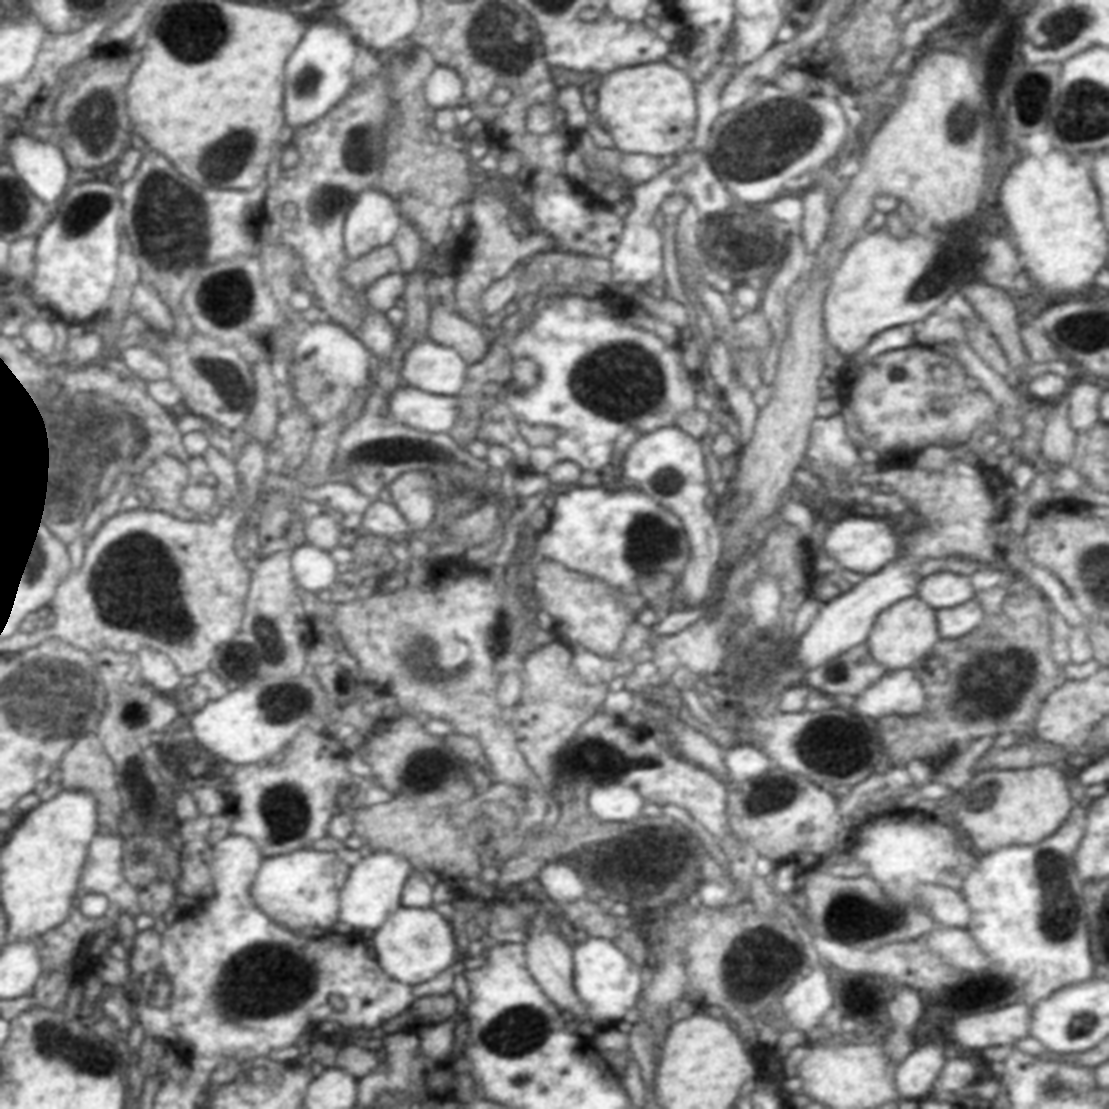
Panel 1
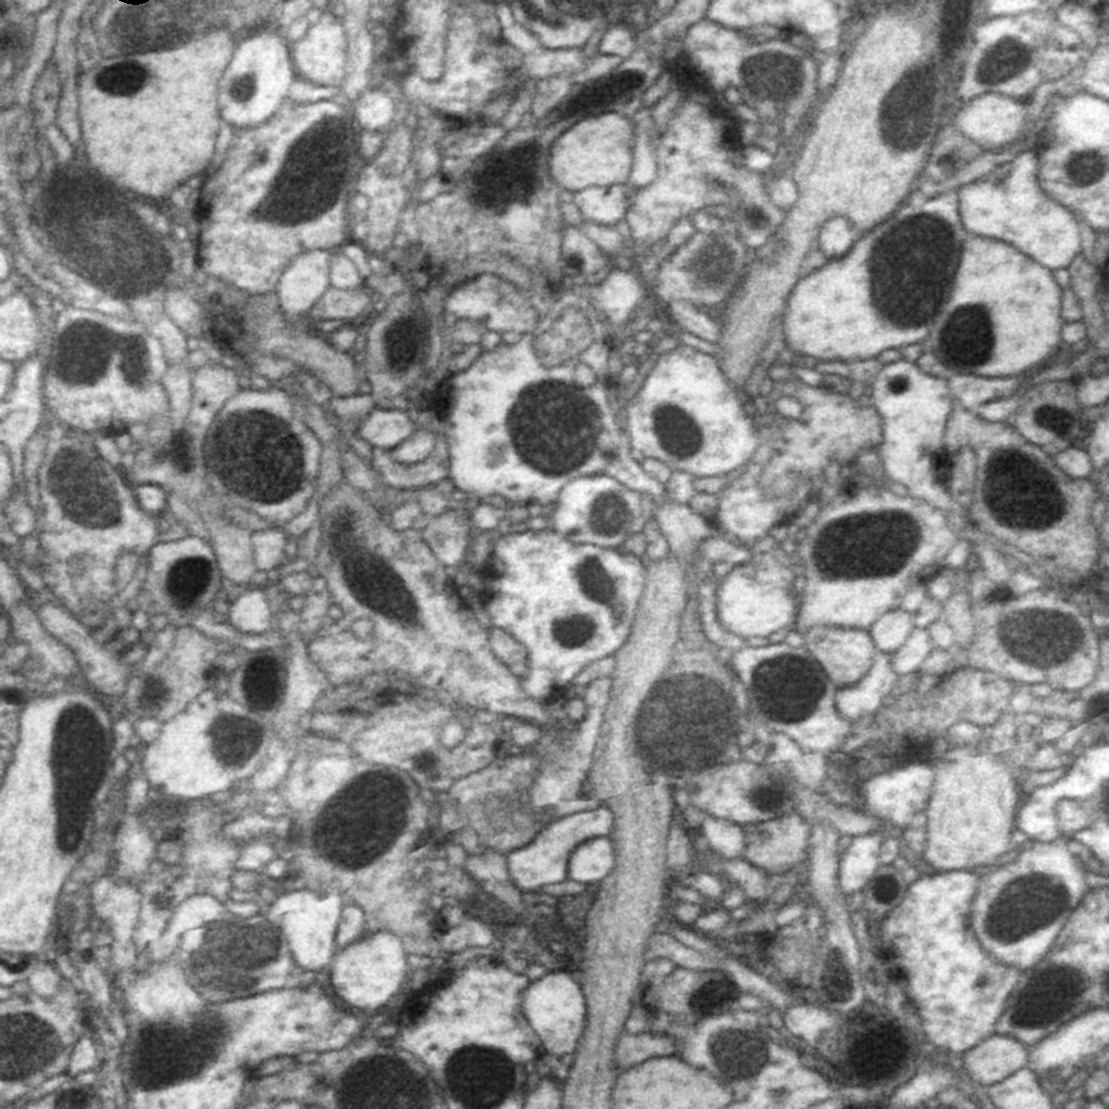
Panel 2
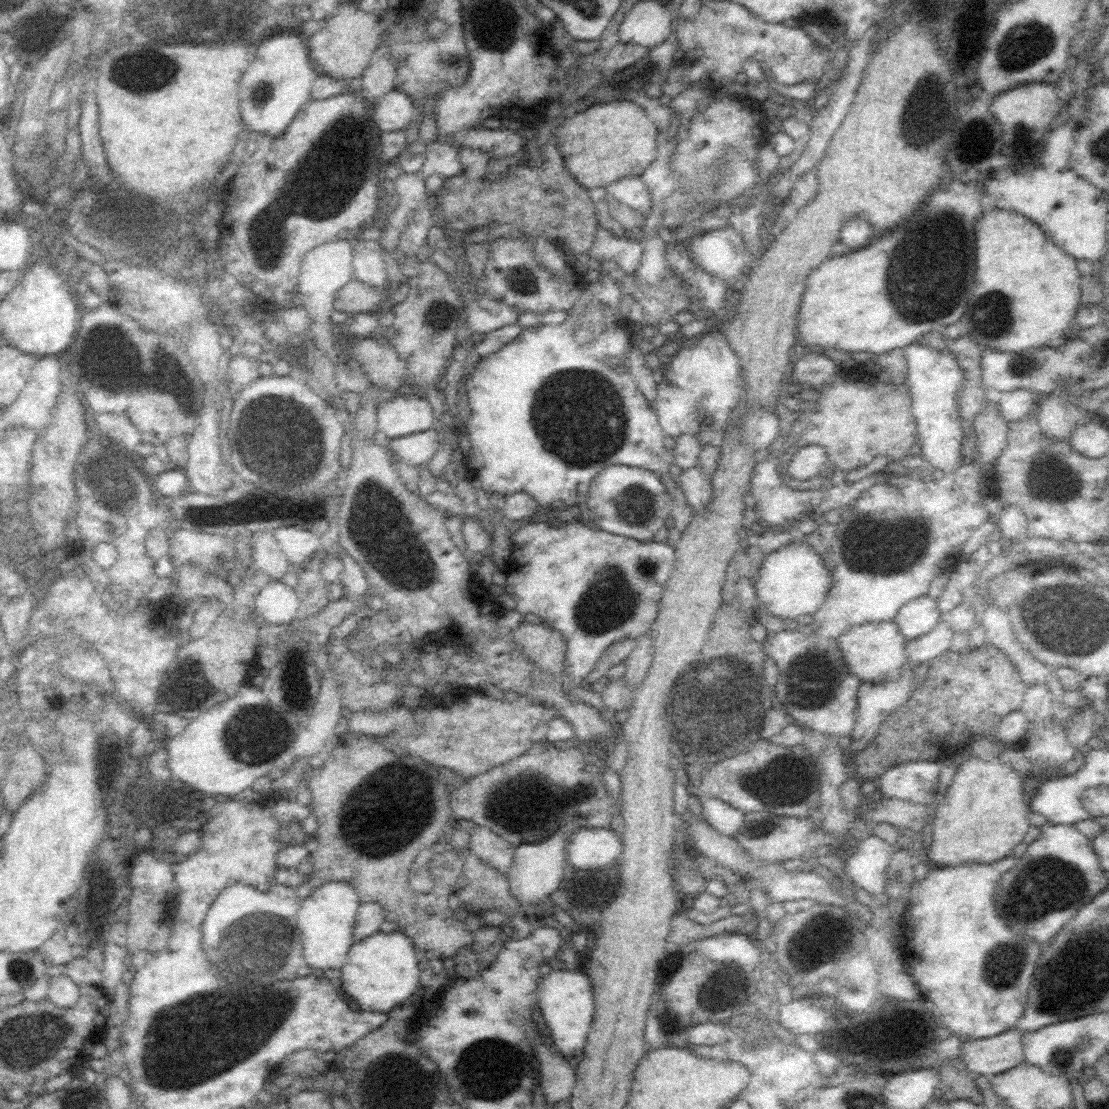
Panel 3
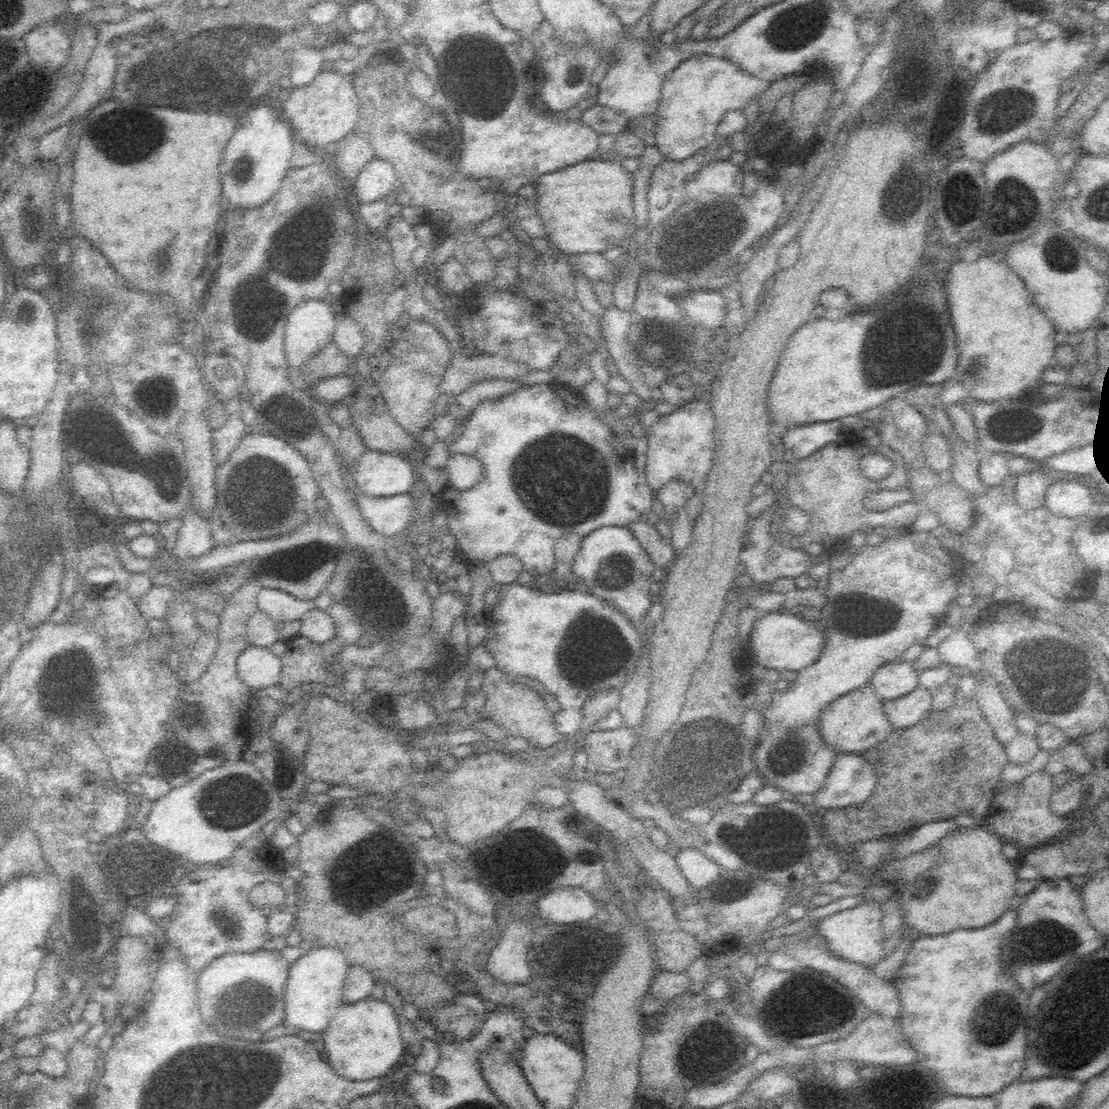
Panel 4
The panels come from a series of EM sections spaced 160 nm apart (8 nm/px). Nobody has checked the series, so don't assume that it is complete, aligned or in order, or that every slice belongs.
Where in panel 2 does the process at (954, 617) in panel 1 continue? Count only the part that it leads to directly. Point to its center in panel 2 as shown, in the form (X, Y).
(907, 660)

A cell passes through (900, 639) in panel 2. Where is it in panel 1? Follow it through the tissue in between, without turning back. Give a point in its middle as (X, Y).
(945, 590)

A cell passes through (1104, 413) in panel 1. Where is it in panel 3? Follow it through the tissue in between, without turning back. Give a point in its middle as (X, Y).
(1089, 439)

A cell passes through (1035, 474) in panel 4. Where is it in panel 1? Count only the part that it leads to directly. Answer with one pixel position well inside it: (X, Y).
(1084, 399)

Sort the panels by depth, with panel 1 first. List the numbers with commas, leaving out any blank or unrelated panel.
1, 4, 3, 2

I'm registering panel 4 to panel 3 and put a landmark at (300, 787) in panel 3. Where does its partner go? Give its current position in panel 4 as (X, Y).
(286, 847)

